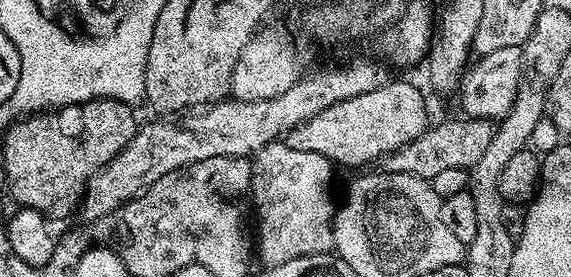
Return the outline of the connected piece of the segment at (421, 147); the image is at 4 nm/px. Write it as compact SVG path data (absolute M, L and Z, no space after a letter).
M463 116L462 121L442 121L439 125L431 124L412 143L404 143L396 151L383 157L380 165L387 173L403 173L433 182L434 177L442 177L445 173L454 173L457 169L469 171L488 151L488 145L494 138L496 128L493 120L484 117Z

